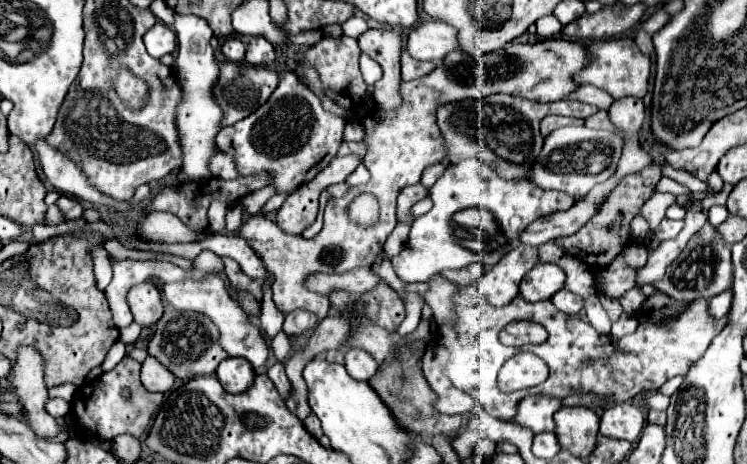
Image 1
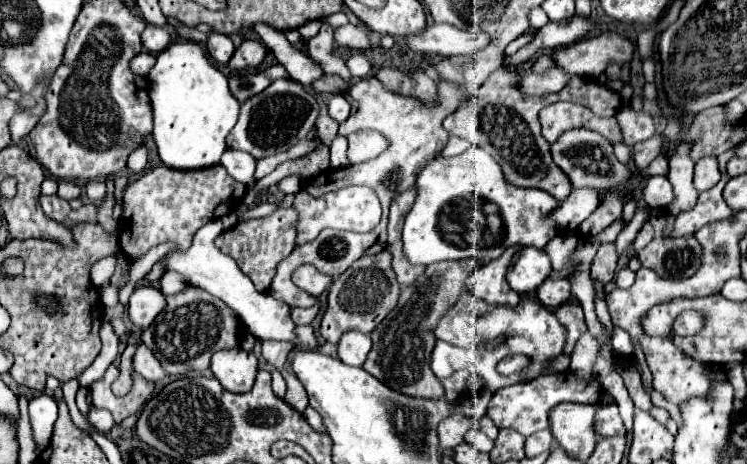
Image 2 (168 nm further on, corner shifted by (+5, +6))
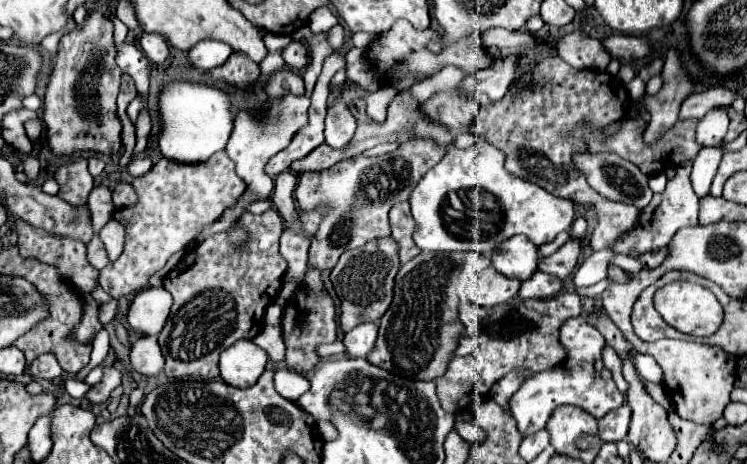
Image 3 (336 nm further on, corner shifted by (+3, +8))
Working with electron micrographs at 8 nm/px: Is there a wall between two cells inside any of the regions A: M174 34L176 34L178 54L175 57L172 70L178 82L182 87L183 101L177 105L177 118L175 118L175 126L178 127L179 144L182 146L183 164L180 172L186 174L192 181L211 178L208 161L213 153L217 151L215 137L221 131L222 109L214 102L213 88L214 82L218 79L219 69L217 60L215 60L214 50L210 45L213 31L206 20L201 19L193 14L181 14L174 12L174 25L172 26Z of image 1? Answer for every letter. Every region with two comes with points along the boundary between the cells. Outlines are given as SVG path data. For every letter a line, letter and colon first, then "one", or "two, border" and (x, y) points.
A: one

